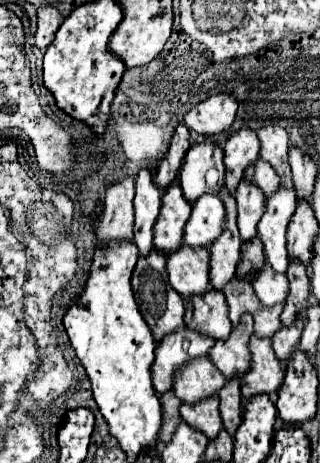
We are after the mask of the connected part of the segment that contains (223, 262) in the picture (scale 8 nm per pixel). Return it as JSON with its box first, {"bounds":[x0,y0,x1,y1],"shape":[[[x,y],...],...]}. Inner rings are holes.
{"bounds":[210,187,240,289],"shape":[[[224,187],[220,189],[220,199],[226,207],[226,221],[224,231],[216,243],[210,247],[210,279],[216,289],[222,289],[236,273],[236,265],[240,261],[240,235],[236,227],[236,199],[228,195]]]}

